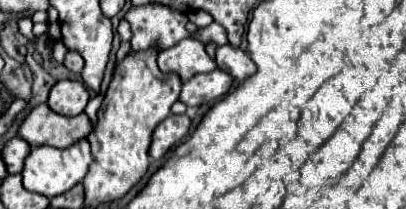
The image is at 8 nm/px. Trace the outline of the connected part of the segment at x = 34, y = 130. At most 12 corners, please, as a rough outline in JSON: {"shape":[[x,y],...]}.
{"shape":[[47,104],[31,110],[19,136],[31,146],[69,148],[93,130]]}

